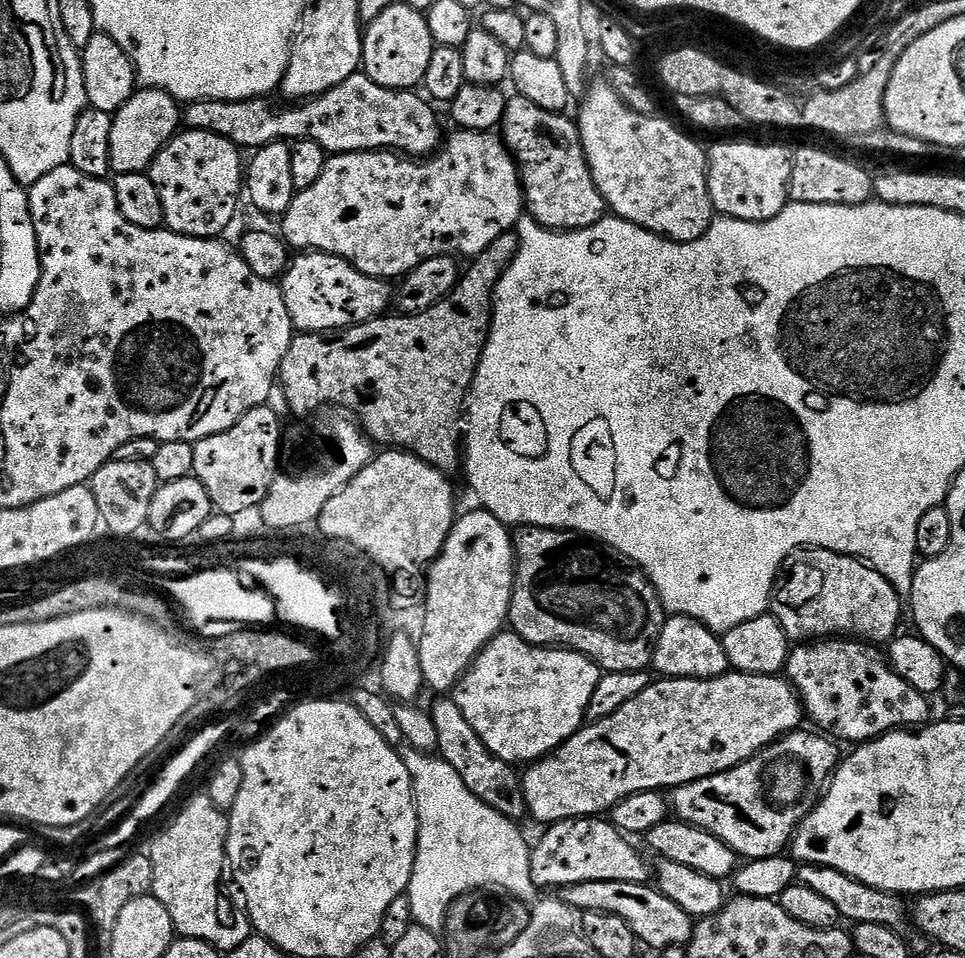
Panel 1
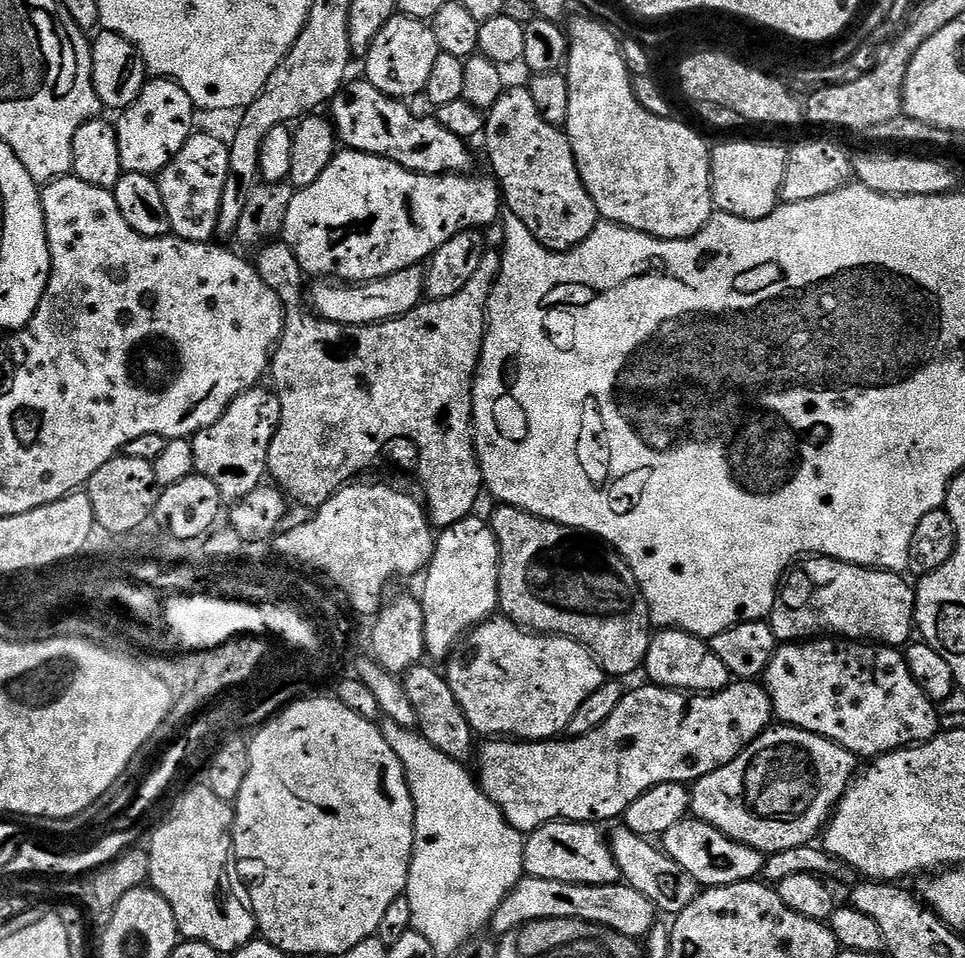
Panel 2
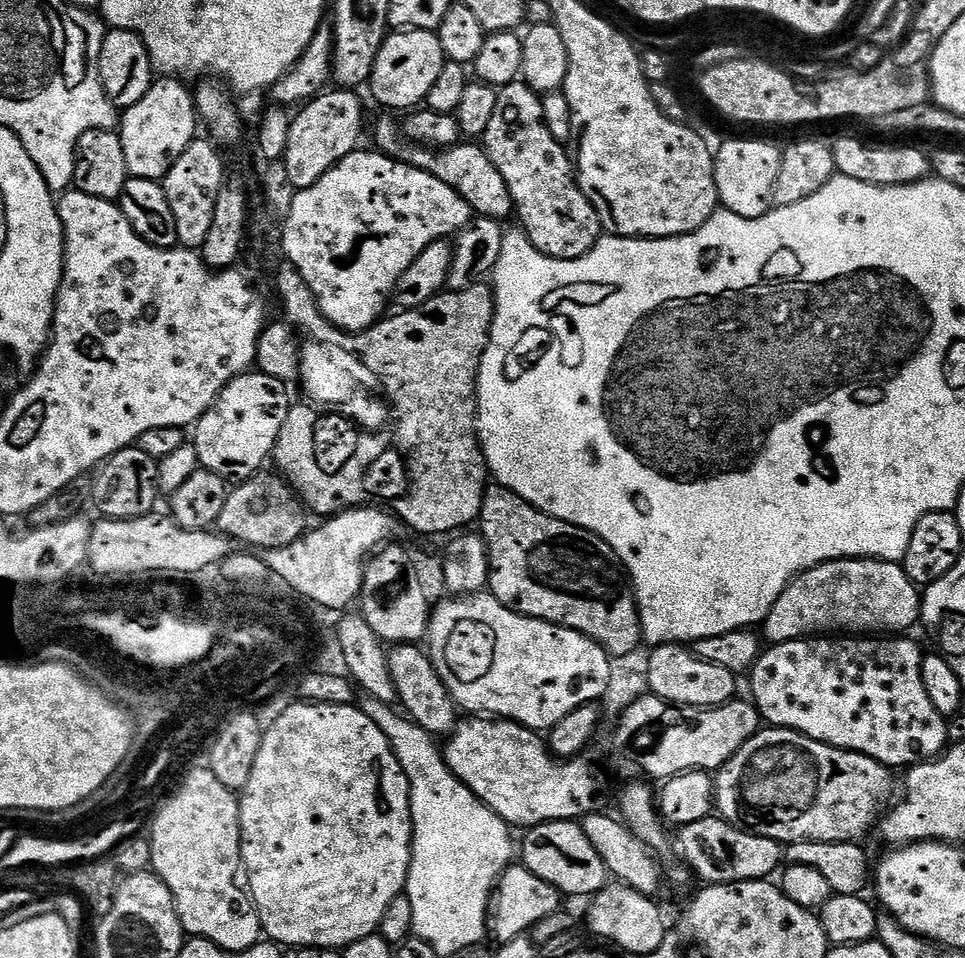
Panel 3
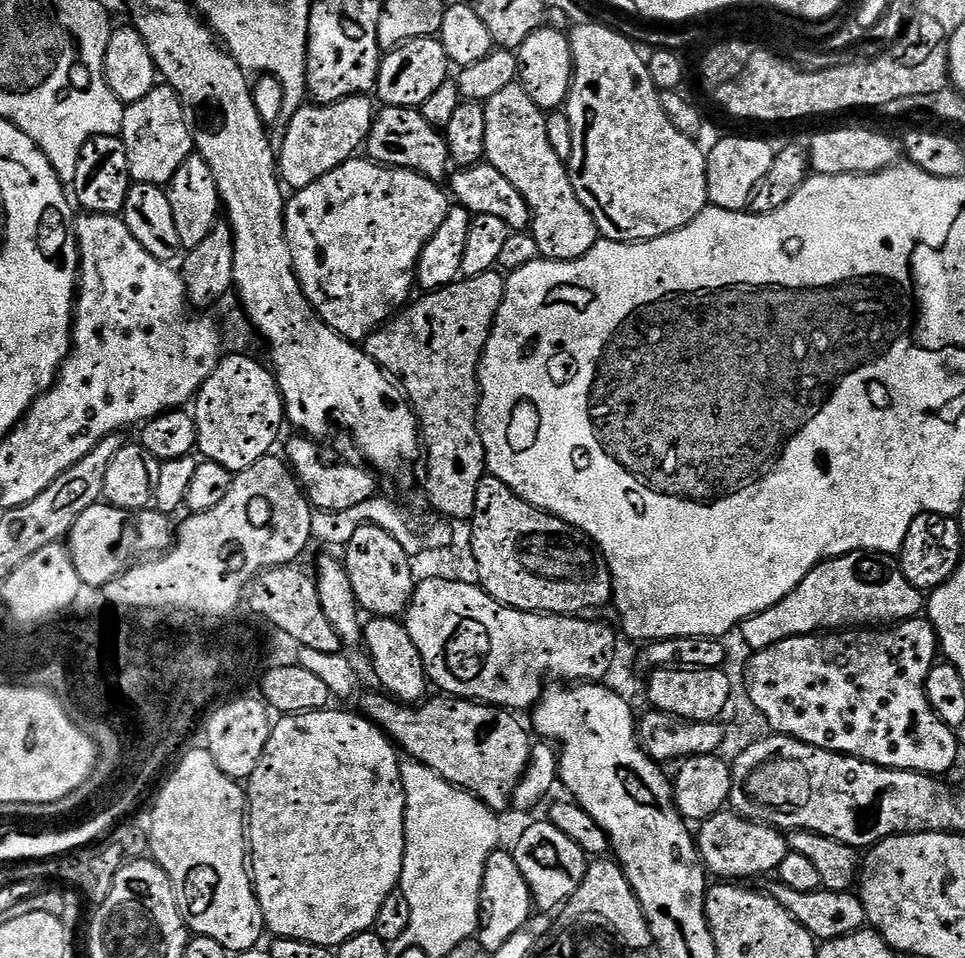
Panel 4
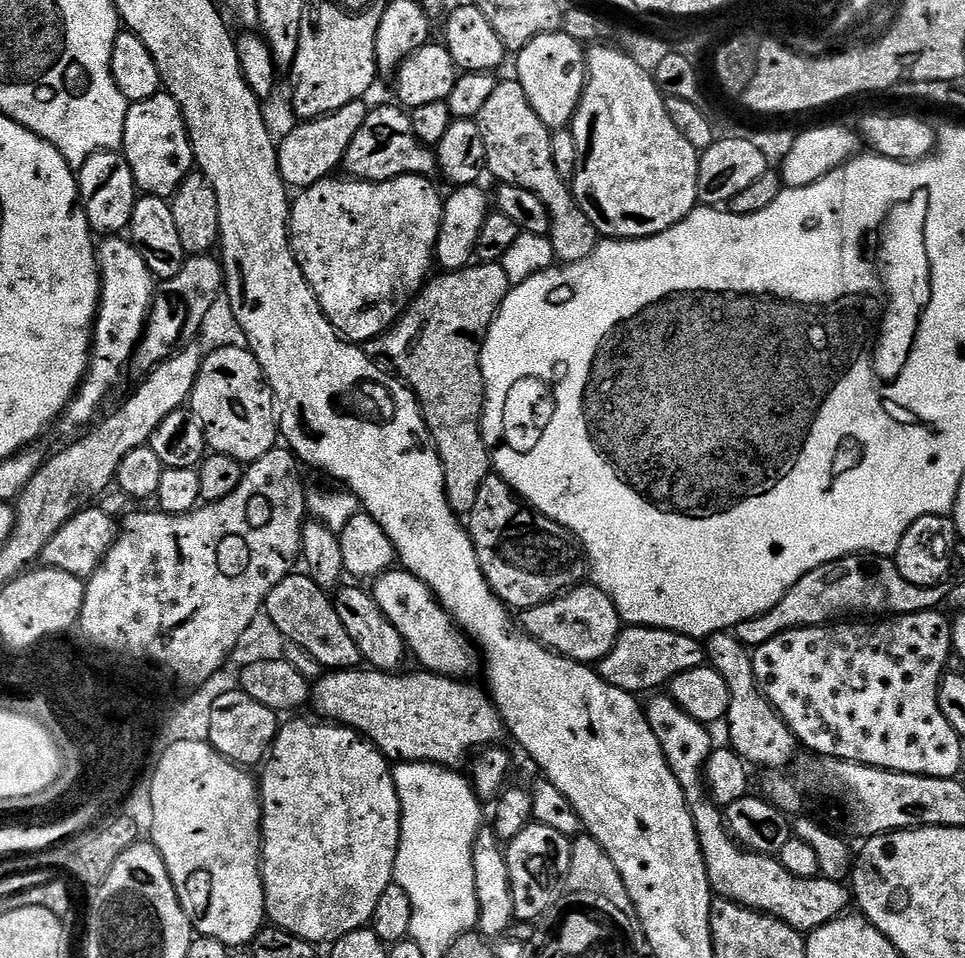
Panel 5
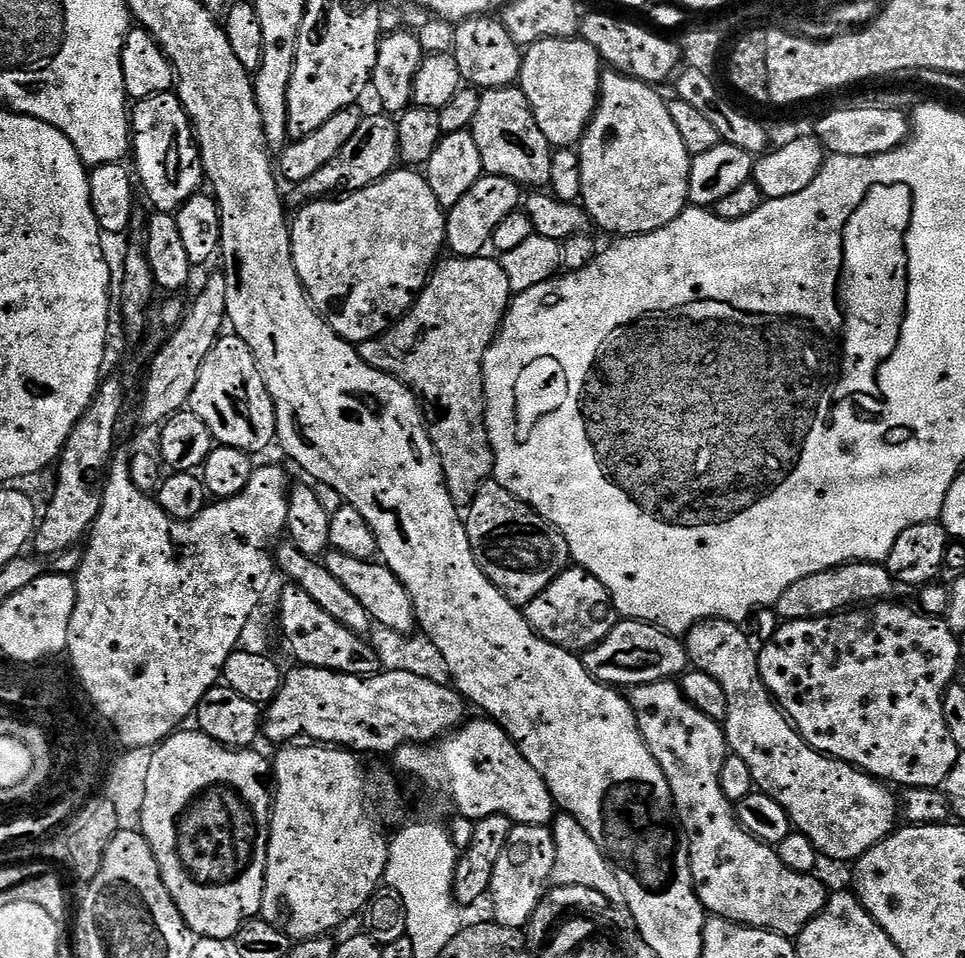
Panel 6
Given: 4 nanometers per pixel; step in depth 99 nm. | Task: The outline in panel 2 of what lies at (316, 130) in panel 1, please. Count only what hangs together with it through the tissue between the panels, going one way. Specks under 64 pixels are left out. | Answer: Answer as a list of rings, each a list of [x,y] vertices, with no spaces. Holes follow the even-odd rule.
[[[366,78],[345,83],[330,102],[330,119],[345,149],[386,158],[411,172],[427,176],[468,174],[473,171],[472,152],[462,138],[446,130],[435,115],[415,116],[403,99],[382,94]]]

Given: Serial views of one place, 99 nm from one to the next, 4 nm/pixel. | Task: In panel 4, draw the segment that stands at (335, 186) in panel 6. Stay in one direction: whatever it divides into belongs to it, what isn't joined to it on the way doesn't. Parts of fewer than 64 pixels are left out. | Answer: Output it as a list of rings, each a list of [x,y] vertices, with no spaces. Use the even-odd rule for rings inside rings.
[[[381,107],[368,135],[366,156],[385,168],[407,168],[410,172],[420,173],[427,180],[444,182],[450,176],[448,144],[444,141],[444,133],[426,122],[419,108]]]

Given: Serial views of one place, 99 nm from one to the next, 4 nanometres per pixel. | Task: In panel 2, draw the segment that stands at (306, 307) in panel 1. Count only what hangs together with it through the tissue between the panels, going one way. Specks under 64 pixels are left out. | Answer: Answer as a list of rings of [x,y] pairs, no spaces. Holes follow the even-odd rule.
[[[417,266],[403,268],[389,276],[368,280],[365,284],[347,282],[316,282],[312,288],[310,304],[321,320],[335,324],[381,324],[410,314],[425,299],[425,269]]]

